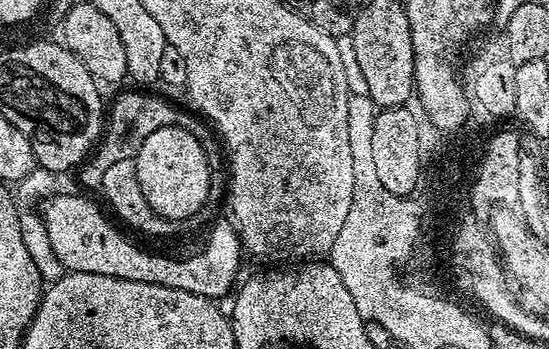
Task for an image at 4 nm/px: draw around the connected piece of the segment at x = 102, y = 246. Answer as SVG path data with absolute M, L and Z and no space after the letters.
M58 193L50 196L41 205L46 204L40 207L39 214L45 221L51 251L66 270L162 285L179 291L191 291L195 295L210 299L221 299L229 288L234 288L233 280L241 269L243 246L240 232L228 220L219 222L210 231L209 242L202 253L197 253L186 261L176 261L175 258L164 257L161 253L148 253L147 250L140 249L135 242L128 241L120 233L122 230L108 216L105 218L101 214L100 204L97 206L95 202L88 201L85 197L76 197L73 193L61 193L58 197L57 195Z

